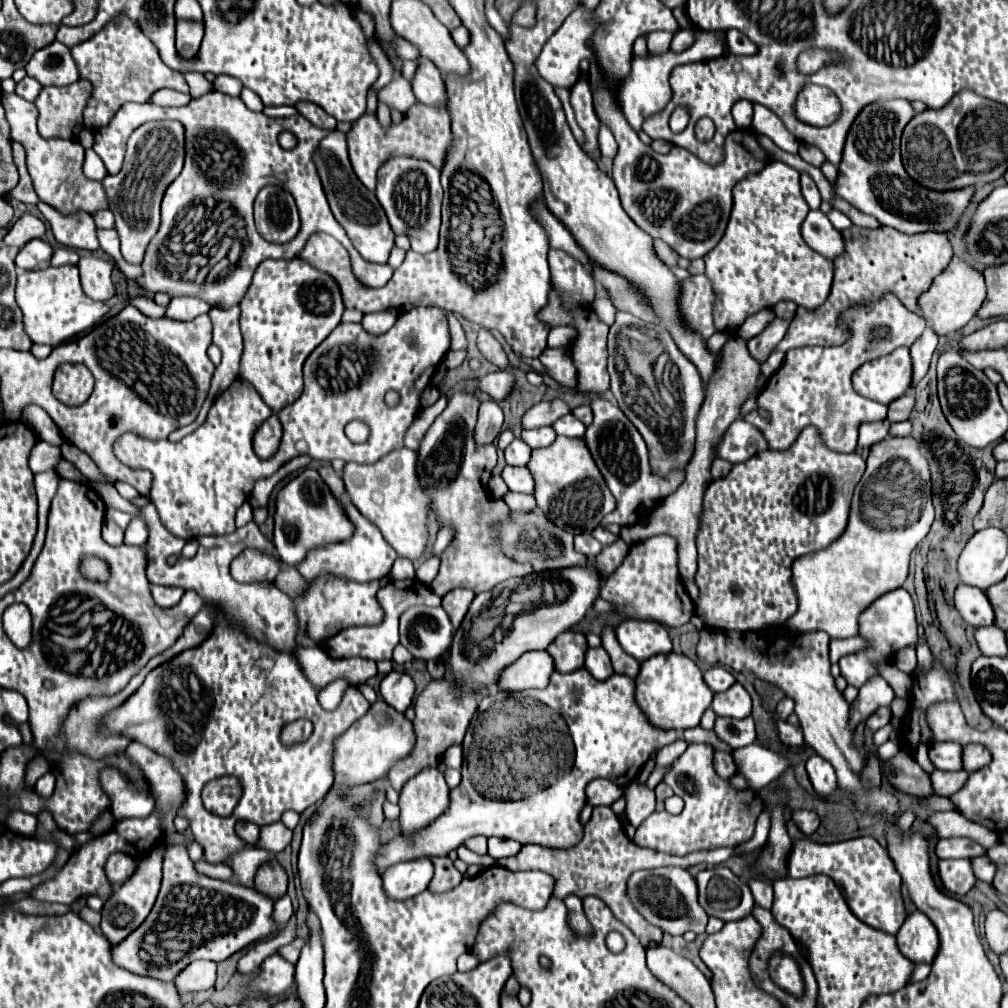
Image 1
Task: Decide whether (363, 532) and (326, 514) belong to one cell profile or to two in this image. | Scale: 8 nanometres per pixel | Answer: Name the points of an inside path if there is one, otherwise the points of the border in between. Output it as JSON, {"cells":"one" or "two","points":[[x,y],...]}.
{"cells":"two","points":[[296,567],[301,562],[301,559],[308,555],[311,549],[341,542],[352,536],[352,523],[344,514],[344,509],[339,505],[338,500]]}

